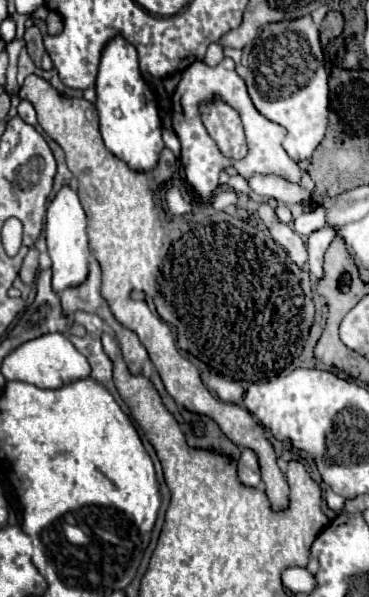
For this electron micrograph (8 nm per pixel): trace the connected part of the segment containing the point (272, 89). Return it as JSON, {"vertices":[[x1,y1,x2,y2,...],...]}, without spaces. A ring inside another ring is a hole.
{"vertices":[[302,16,296,20,282,20,282,22,272,22,266,24,256,40,250,56,248,56,248,76,246,76,246,86,248,94,256,106,256,110,286,128,286,138,284,138,284,150,294,162,304,162,312,156,316,146,322,142,326,124,328,124,328,74,324,68,324,54,322,54,322,44,320,44,320,28,314,24,312,16]]}

